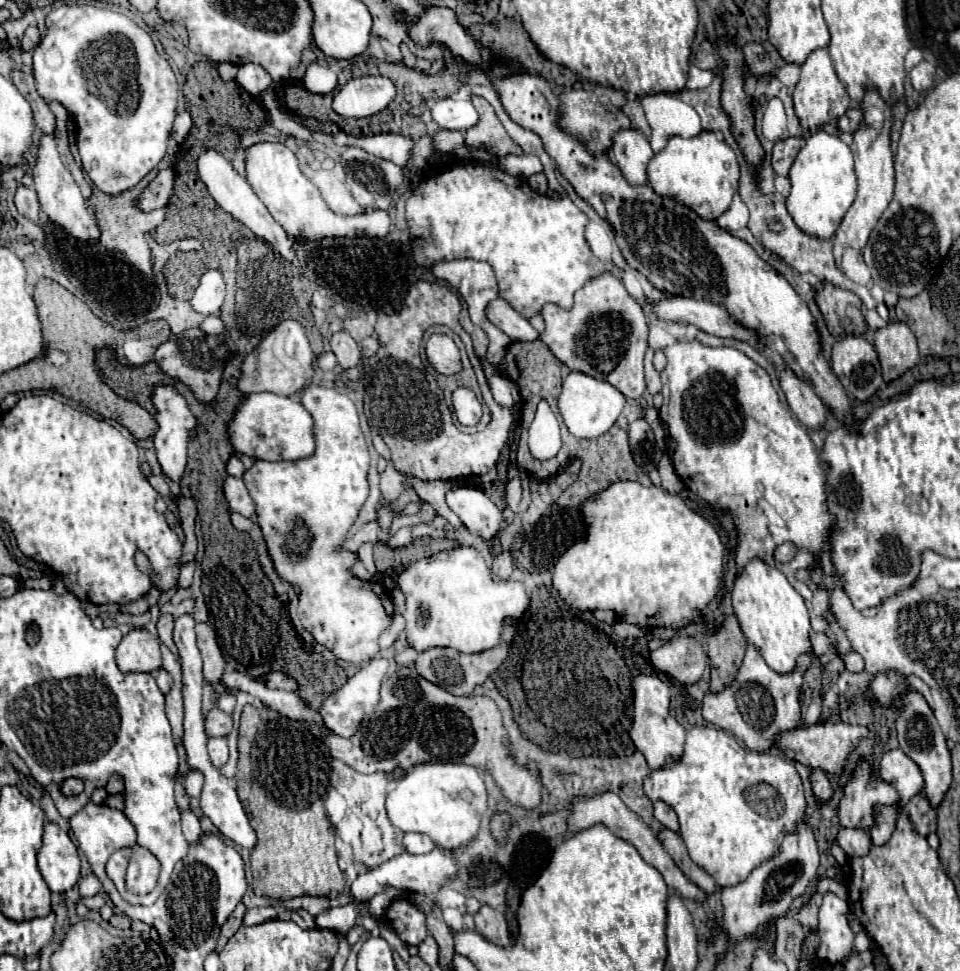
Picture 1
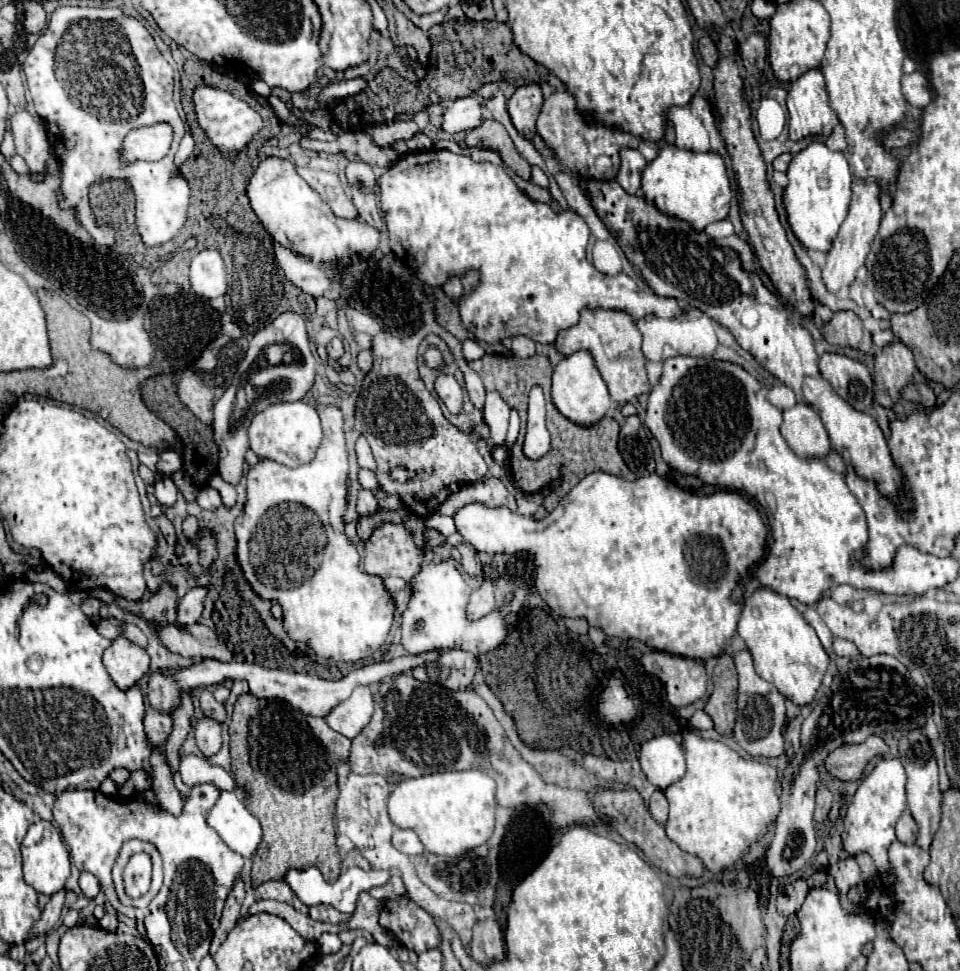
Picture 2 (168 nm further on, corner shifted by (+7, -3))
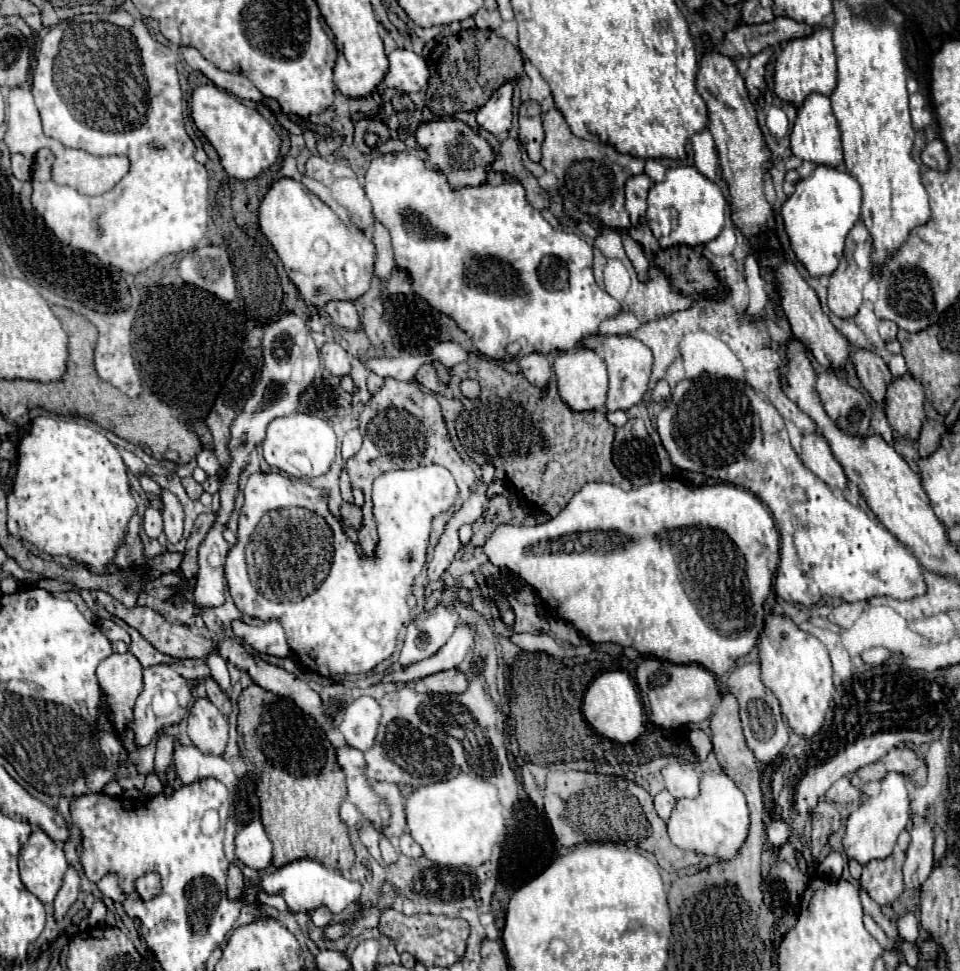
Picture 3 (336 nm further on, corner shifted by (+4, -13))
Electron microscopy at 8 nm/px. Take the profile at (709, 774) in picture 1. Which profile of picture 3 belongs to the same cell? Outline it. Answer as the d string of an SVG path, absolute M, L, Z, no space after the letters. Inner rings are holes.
M723 771L701 773L701 793L695 799L679 799L667 823L671 841L679 849L711 855L721 861L733 859L749 835L749 805L737 783Z

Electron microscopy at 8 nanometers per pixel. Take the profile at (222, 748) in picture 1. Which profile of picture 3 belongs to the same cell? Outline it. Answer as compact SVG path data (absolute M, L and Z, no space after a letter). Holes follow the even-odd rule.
M209 699L195 701L187 723L187 733L201 753L215 757L223 755L227 745L229 723L227 717L223 717L221 711Z

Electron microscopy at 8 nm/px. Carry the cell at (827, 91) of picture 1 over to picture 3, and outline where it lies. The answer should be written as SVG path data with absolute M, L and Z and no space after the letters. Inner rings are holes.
M811 93L805 103L797 109L797 119L791 131L791 151L801 161L813 161L819 165L839 165L843 161L841 131L831 111L829 97L823 93Z

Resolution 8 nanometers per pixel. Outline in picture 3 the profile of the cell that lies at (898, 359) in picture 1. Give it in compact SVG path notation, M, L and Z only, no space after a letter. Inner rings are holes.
M911 375L893 377L885 393L885 417L889 425L905 439L917 439L923 423L923 385Z

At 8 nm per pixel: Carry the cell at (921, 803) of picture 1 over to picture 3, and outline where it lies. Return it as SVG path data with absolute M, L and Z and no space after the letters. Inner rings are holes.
M903 831L899 835L899 841L891 853L891 857L883 861L869 861L863 865L863 875L861 875L861 887L869 893L873 901L879 905L891 905L897 901L905 889L903 885L903 861L907 857L909 849L909 831Z

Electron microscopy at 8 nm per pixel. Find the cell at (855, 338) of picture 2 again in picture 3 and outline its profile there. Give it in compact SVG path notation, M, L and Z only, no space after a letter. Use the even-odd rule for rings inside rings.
M853 347L849 361L855 365L857 377L861 379L861 383L865 385L865 389L871 393L871 397L875 401L883 401L885 399L885 387L891 381L891 373L885 365L885 361L861 347Z

